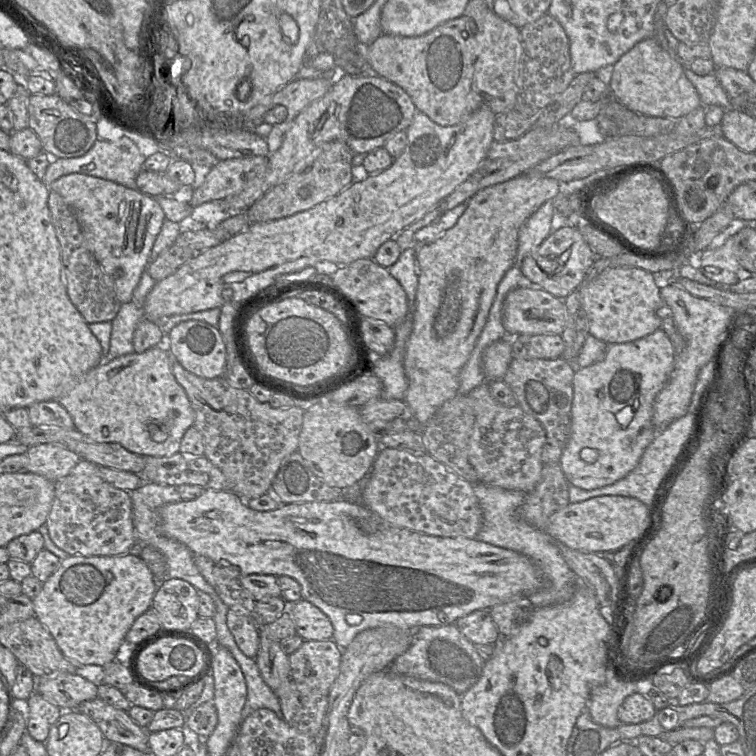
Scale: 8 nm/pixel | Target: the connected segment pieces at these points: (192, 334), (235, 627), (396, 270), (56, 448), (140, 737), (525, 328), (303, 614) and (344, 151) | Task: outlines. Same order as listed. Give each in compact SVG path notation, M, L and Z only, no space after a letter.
M199 320L180 322L169 332L171 356L188 372L205 379L225 375L226 347L217 327Z
M228 608L227 627L238 648L249 658L255 658L260 646L260 636L254 620L239 610Z
M414 241L413 245L403 250L398 260L388 268L391 276L398 281L411 300L416 296L418 286L417 252L420 245Z
M53 443L30 446L26 457L27 464L21 472L38 474L54 483L66 477L81 460L75 452Z
M96 698L84 701L75 709L90 718L102 731L107 742L116 742L148 753L148 732L129 716L127 711Z
M516 287L507 294L504 300L502 321L508 337L521 334L561 335L566 323L564 299L561 300L542 288Z
M303 599L288 603L286 612L304 641L332 639L334 629L330 619L312 603Z
M331 141L318 148L316 158L308 168L295 173L274 186L261 196L255 203L241 213L231 216L221 222L213 230L220 241L244 231L247 227L309 210L325 200L337 195L352 183L352 159L354 153L342 141Z

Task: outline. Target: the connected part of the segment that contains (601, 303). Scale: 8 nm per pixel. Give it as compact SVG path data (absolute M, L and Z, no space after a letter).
M636 267L609 268L577 288L581 307L588 317L588 332L607 344L626 343L661 328L657 310L664 304L653 274Z

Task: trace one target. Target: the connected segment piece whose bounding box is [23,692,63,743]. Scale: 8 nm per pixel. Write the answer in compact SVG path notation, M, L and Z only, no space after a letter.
M36 692L23 703L23 709L29 734L35 740L46 743L50 728L61 716L62 709Z

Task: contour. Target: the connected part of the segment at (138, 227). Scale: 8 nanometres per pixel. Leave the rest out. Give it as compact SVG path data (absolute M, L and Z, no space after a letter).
M72 173L60 177L49 185L49 189L59 193L74 210L82 226L86 246L100 263L103 271L113 280L121 303L132 301L142 273L150 263L150 253L165 220L164 212L155 198L139 190L127 188L111 180L82 173Z

